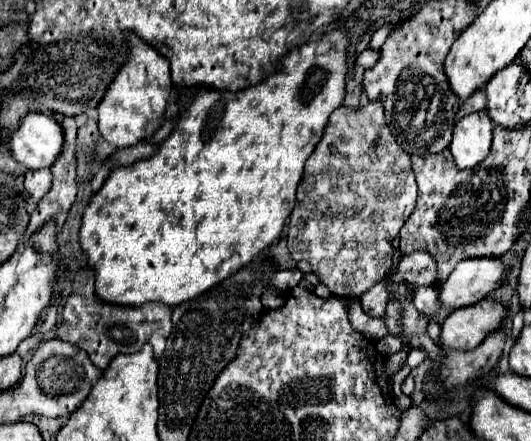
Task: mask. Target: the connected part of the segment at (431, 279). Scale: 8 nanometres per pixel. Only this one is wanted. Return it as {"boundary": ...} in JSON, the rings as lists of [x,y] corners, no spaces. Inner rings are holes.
{"boundary":[[[412,252],[402,256],[400,266],[392,278],[392,284],[400,280],[406,280],[408,284],[418,284],[418,286],[436,286],[438,282],[436,260],[428,252]]]}

